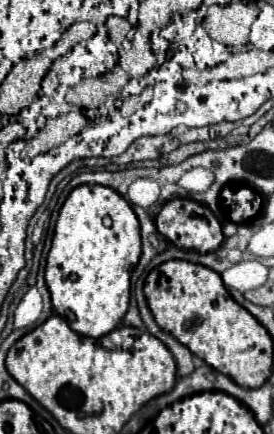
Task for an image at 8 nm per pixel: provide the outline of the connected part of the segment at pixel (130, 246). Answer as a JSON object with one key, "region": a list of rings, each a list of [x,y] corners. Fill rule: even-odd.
{"region":[[[80,185],[64,201],[54,237],[52,249],[46,259],[46,285],[52,297],[54,311],[70,325],[72,331],[84,337],[102,337],[116,329],[128,311],[130,301],[130,271],[140,257],[140,225],[128,205],[128,201],[104,185]]]}

